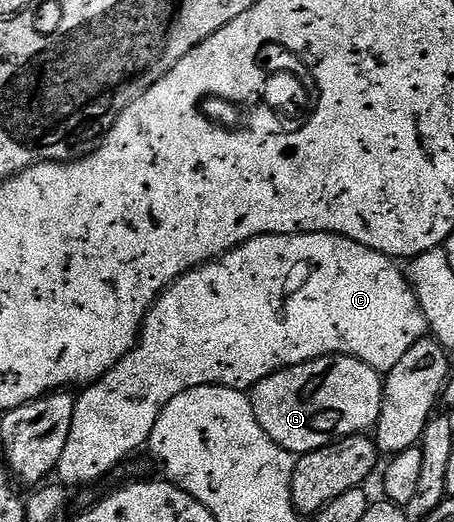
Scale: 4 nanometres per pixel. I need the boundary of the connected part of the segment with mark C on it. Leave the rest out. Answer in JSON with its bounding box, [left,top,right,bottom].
[57,234,429,488]

